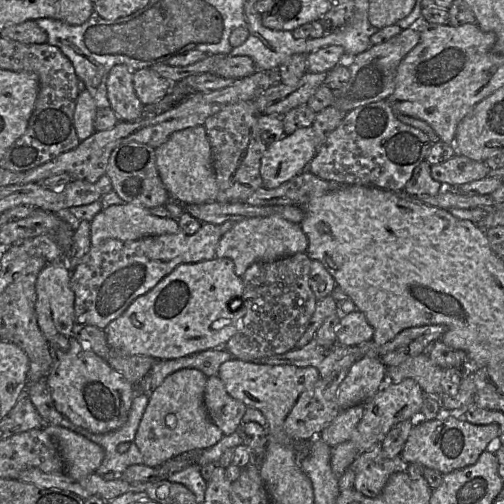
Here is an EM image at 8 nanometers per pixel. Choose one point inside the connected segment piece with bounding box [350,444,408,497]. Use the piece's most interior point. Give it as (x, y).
(372, 470)

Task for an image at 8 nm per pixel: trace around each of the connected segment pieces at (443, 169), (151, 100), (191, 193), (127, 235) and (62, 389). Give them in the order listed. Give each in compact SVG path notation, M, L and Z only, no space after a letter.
M455 155L445 162L431 165L431 176L441 183L459 186L486 178L490 170L484 161Z
M142 68L134 71L133 85L135 92L147 106L153 106L170 92L172 82L159 76L151 68Z
M203 125L174 132L165 143L155 149L155 153L160 179L171 199L184 205L216 201L218 183L210 142Z
M127 203L101 210L89 223L91 246L106 239L133 241L181 230L177 220L154 216L148 208Z
M71 337L67 351L55 352L46 384L57 411L74 425L95 434L107 433L123 426L137 392L135 385L75 337Z

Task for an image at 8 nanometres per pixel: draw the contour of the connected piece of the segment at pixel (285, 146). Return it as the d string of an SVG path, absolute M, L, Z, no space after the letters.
M312 126L299 128L271 143L261 159L260 173L263 187L277 188L308 170L308 165L316 153Z

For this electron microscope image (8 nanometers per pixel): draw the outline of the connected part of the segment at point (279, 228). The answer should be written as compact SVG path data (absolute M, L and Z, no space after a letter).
M279 215L254 217L240 220L220 239L216 257L230 258L235 265L235 273L242 277L248 267L258 261L272 261L297 252L306 252L308 237L299 223L289 221Z

